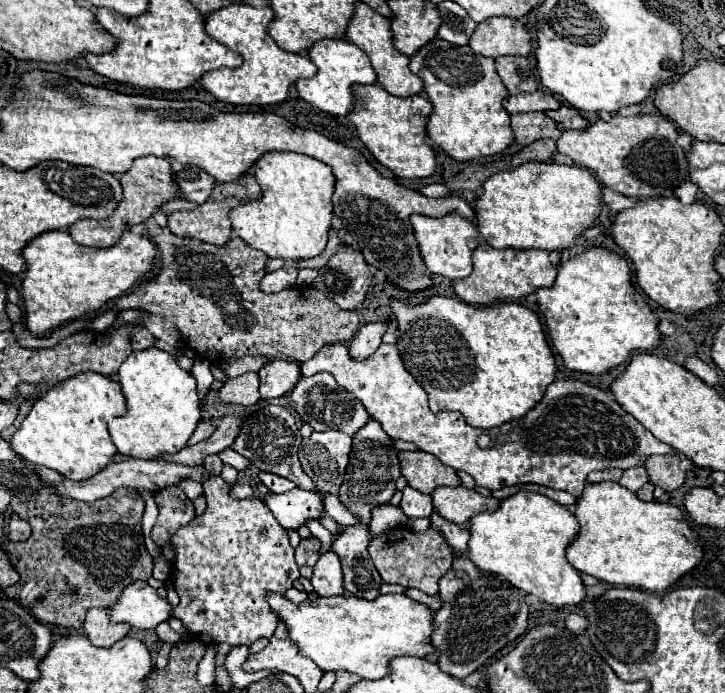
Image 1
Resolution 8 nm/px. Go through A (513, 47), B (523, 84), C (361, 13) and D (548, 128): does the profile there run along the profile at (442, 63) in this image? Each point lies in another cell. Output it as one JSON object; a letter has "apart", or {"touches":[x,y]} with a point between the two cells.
{"A":{"touches":[480,54]},"B":{"touches":[500,78]},"C":{"touches":[416,74]},"D":{"touches":[511,128]}}

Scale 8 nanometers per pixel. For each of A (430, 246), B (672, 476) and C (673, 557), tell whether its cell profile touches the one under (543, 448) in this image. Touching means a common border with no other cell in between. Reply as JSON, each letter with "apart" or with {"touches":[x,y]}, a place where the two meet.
{"A":"apart","B":{"touches":[658,454]},"C":{"touches":[582,492]}}

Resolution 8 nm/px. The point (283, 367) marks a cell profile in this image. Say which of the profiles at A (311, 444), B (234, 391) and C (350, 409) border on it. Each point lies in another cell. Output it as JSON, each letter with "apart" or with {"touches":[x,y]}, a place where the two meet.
{"A":"apart","B":{"touches":[258,386]},"C":{"touches":[295,385]}}

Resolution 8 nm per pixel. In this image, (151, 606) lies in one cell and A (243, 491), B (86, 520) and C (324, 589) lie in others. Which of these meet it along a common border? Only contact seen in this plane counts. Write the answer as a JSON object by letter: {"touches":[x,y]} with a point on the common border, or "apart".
{"A":"apart","B":{"touches":[125,588]},"C":"apart"}

